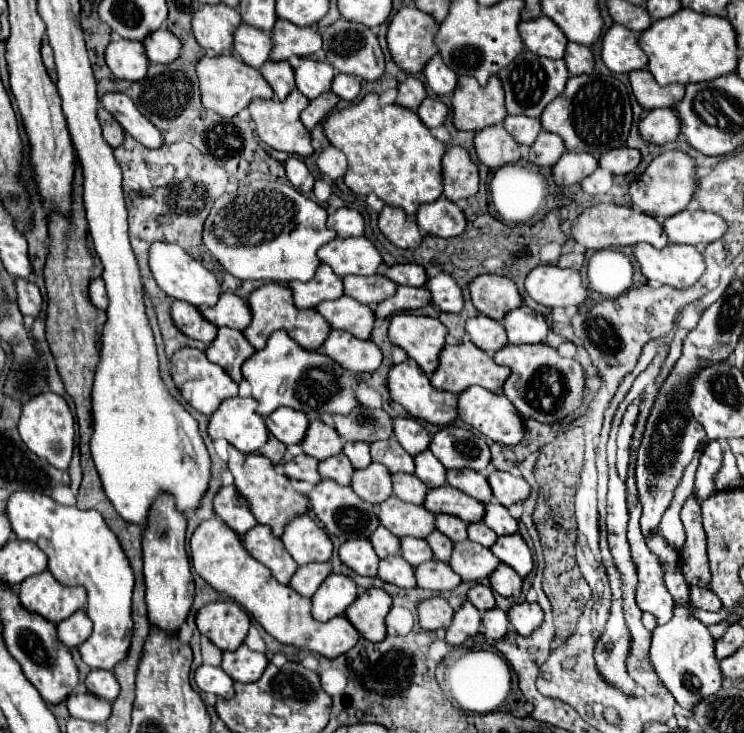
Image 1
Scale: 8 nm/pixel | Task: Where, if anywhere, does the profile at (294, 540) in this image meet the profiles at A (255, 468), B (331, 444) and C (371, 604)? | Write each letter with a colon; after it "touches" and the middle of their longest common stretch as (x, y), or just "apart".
A: touches (291, 520)
B: apart
C: apart

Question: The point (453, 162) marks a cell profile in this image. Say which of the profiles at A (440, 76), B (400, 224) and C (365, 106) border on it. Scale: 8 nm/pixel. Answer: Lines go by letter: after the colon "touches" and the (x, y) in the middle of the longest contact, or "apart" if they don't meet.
A: apart
B: apart
C: touches (442, 171)

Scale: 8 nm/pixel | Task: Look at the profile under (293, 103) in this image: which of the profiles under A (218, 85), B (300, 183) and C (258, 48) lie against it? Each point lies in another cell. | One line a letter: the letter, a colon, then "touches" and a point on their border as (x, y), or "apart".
A: touches (261, 97)
B: touches (299, 157)
C: apart

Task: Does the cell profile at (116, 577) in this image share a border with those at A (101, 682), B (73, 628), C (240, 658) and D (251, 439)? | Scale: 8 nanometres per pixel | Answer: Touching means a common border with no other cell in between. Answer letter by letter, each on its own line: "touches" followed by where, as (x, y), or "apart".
A: touches (102, 669)
B: touches (92, 627)
C: apart
D: apart

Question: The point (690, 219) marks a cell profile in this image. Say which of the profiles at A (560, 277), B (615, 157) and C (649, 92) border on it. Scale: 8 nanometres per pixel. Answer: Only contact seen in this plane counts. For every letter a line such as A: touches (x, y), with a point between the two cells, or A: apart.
A: apart
B: apart
C: apart

